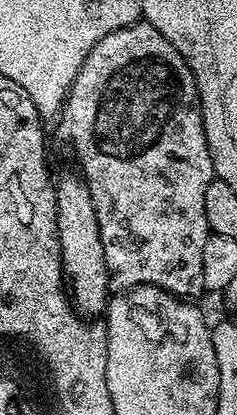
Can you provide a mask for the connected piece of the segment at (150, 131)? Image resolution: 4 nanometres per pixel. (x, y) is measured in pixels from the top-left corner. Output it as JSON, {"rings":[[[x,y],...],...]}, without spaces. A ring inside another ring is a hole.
{"rings":[[[139,19],[134,25],[120,27],[118,31],[102,35],[95,46],[88,51],[70,91],[66,95],[58,123],[59,135],[70,144],[71,151],[78,156],[79,167],[77,166],[77,168],[92,195],[92,203],[96,207],[96,219],[100,223],[100,239],[104,243],[104,259],[106,260],[106,269],[110,272],[111,286],[115,290],[125,291],[134,289],[138,285],[155,285],[166,289],[176,297],[198,299],[194,297],[200,296],[206,289],[204,243],[208,243],[211,235],[208,227],[208,215],[204,215],[204,191],[208,191],[208,183],[212,183],[216,178],[208,139],[204,131],[202,104],[198,98],[198,84],[188,63],[180,55],[180,51],[176,51],[176,47],[172,47],[172,43],[168,43],[168,39],[164,39],[164,35],[160,35],[158,28],[146,19]]]}

